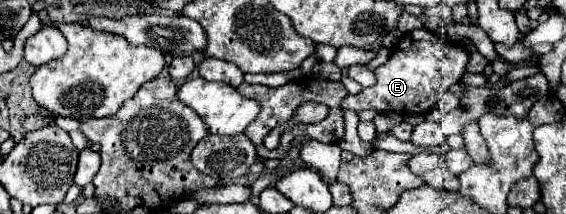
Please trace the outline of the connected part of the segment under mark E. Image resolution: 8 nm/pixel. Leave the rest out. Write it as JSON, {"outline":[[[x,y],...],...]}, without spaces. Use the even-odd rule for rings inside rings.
{"outline":[[[419,28],[405,34],[405,42],[397,46],[397,50],[389,56],[389,60],[375,68],[377,82],[371,88],[363,88],[357,96],[347,96],[343,100],[343,110],[367,110],[377,108],[381,112],[401,112],[401,114],[425,114],[429,112],[441,98],[445,90],[461,80],[465,74],[465,64],[469,60],[469,52],[459,44],[443,40],[439,34],[431,30]]]}

